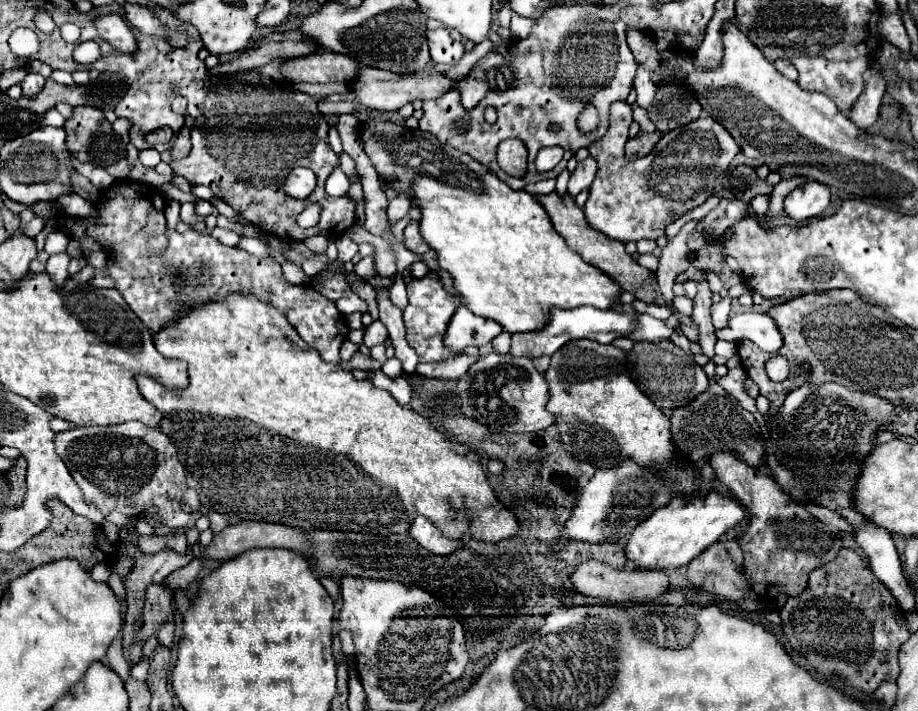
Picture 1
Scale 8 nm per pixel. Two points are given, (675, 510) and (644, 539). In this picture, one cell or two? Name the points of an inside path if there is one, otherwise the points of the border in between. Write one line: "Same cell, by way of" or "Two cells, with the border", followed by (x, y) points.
Same cell, by way of (647, 543)

